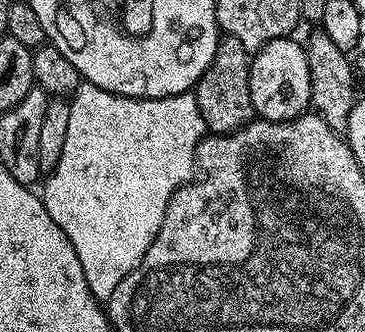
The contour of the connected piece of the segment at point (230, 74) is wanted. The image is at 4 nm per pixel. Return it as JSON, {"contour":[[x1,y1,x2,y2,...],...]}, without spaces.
{"contour":[[224,36,217,47,217,55,213,55,213,63,193,90,197,107,201,107,201,115,212,134,234,133,242,125,248,125,256,116,253,99,249,95,250,70,251,57,248,49,241,47,237,39]]}

